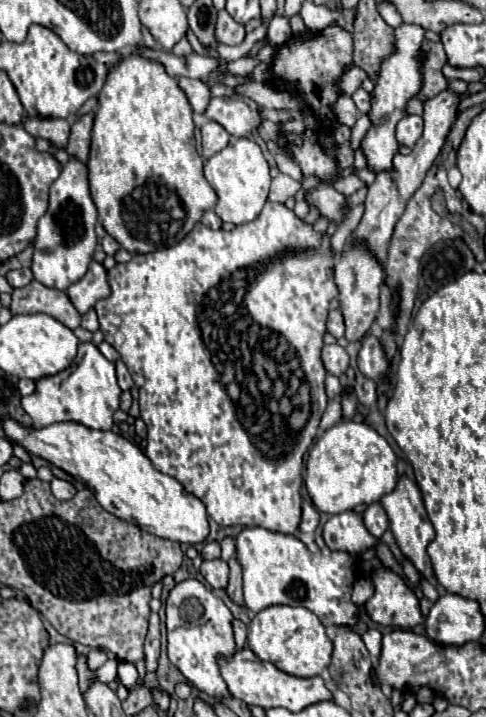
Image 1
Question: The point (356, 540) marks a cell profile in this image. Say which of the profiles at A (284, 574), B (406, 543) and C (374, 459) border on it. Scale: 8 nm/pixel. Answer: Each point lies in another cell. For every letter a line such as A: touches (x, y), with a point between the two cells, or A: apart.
A: touches (343, 551)
B: apart
C: touches (339, 513)

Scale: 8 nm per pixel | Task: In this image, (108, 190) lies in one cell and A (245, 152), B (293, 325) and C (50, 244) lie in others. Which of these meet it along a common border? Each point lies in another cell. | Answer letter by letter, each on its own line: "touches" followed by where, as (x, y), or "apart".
A: touches (209, 184)
B: touches (170, 245)
C: touches (91, 195)

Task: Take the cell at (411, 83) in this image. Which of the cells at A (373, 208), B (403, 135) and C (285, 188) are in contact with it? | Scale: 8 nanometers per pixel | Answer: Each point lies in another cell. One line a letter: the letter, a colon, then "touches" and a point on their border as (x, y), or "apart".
A: touches (391, 164)
B: touches (395, 130)
C: apart

